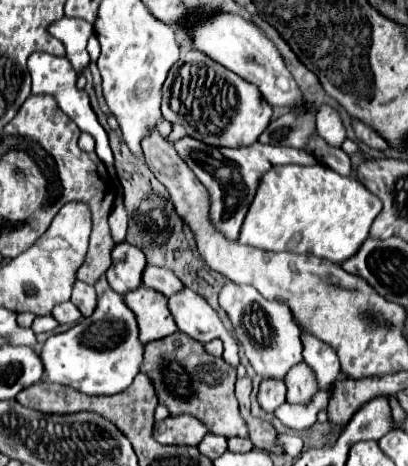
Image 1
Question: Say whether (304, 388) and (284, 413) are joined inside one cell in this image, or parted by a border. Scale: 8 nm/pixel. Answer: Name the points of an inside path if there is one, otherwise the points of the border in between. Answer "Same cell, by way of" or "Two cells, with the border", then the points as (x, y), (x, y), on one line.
Two cells, with the border (286, 401), (289, 401), (290, 403), (307, 403), (317, 393), (317, 390), (320, 389)

